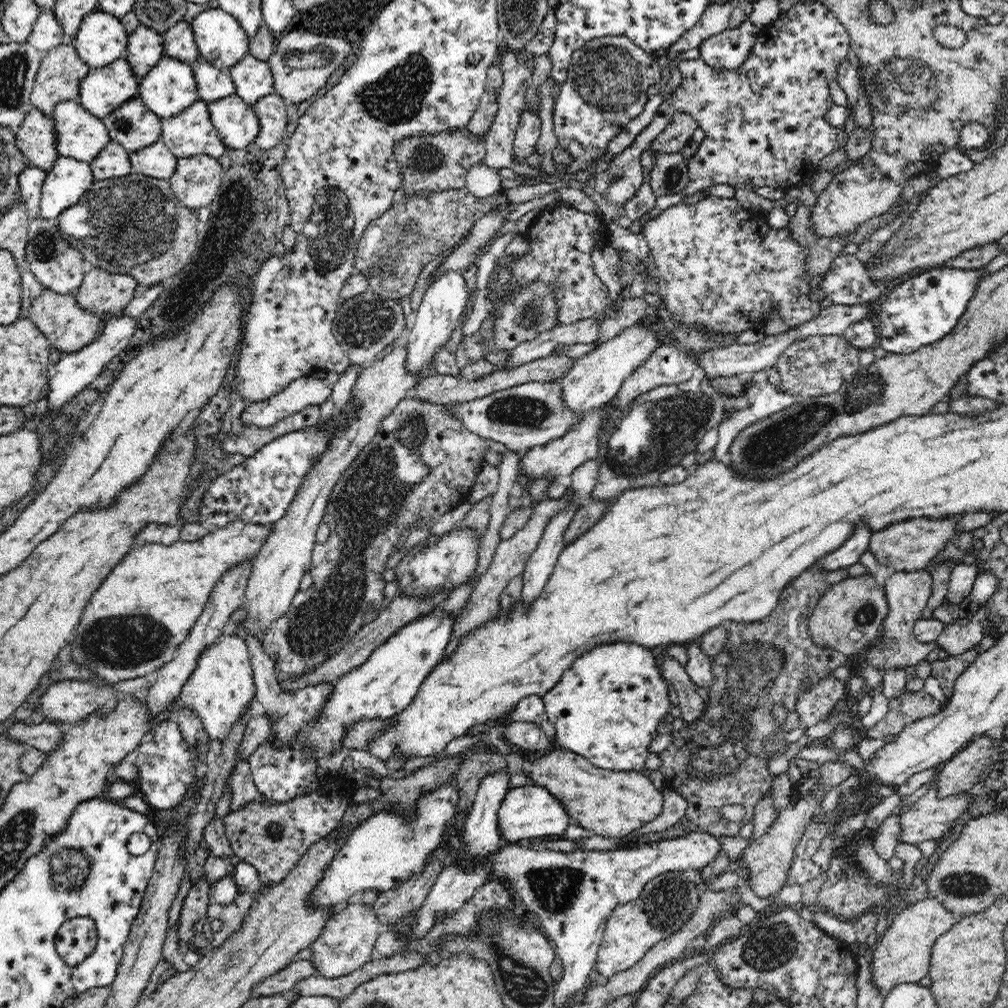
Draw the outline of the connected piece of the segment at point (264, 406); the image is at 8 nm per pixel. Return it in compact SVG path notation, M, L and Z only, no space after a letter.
M303 376L293 380L280 394L262 402L246 404L241 421L247 426L268 428L279 420L296 414L308 404L321 405L331 396L332 385L326 380Z

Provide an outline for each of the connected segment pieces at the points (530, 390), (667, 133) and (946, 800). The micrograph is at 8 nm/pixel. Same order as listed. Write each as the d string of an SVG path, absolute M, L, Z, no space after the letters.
M528 382L470 402L446 404L446 409L460 419L468 431L484 439L502 442L507 450L522 457L532 447L563 437L582 418L582 414L566 408L561 390L560 382Z
M686 112L677 113L670 116L668 127L650 144L653 148L655 156L660 152L664 153L678 152L691 140L697 128L697 122L694 117L688 115Z
M936 786L921 796L907 811L899 814L901 839L898 843L918 845L924 840L938 841L968 810L971 793L938 797Z

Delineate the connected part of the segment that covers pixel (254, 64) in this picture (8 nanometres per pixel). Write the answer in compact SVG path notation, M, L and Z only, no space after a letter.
M250 53L228 71L236 86L235 94L250 106L259 102L263 97L277 94L267 61L258 60Z

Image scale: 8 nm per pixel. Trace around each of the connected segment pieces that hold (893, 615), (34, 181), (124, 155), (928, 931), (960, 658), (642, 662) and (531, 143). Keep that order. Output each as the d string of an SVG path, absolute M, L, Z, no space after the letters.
M925 570L913 572L896 572L892 574L884 586L887 596L888 614L884 620L879 638L868 646L866 661L870 666L879 670L887 668L914 668L935 648L936 642L922 643L914 637L915 623L921 618L928 598L932 594L933 579Z
M32 166L20 172L20 196L31 220L41 215L41 194L46 174L44 169Z
M111 141L94 160L91 160L90 167L96 181L121 177L132 172L129 153L114 141Z
M929 897L909 905L898 913L873 952L870 981L876 985L876 989L886 996L896 985L918 983L924 976L928 976L932 956L930 950L934 942L958 920L958 915L948 911L940 901Z
M975 647L956 656L948 655L947 658L934 660L931 663L931 676L939 680L944 695L949 700L955 686L955 680L970 666L981 652Z
M610 643L594 646L584 652L572 668L564 672L560 683L543 696L545 711L556 729L555 743L575 752L594 766L616 771L645 772L650 742L656 738L658 726L669 715L668 683L663 678L657 659L649 648L634 643Z
M526 108L520 114L513 144L513 158L522 160L523 158L528 158L530 154L536 153L536 145L538 144L540 134L540 117Z

